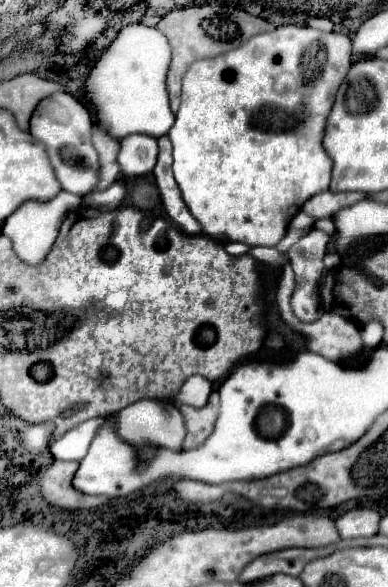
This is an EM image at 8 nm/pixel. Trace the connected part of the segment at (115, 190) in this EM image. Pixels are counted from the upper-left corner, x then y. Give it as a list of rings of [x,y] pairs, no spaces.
[[[116,180],[104,192],[96,192],[96,194],[84,198],[84,206],[100,206],[102,210],[116,210],[124,196],[126,196],[126,182]]]

